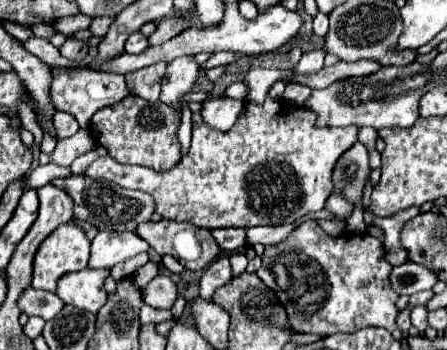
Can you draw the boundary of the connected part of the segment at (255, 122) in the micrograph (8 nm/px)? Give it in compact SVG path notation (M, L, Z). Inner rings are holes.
M266 97L264 105L248 103L230 131L222 133L208 125L196 127L192 131L190 153L168 171L156 173L140 165L120 165L110 155L102 155L88 167L86 175L92 179L106 179L118 183L124 189L146 191L154 197L156 213L160 213L164 219L188 221L204 229L248 229L256 225L294 223L300 217L320 211L324 207L326 199L330 197L328 191L332 191L332 167L336 165L336 159L348 147L352 147L358 133L358 127L316 127L314 119L316 115L312 115L310 111L304 111L300 107L288 109L286 105L278 101L272 103L272 99Z

